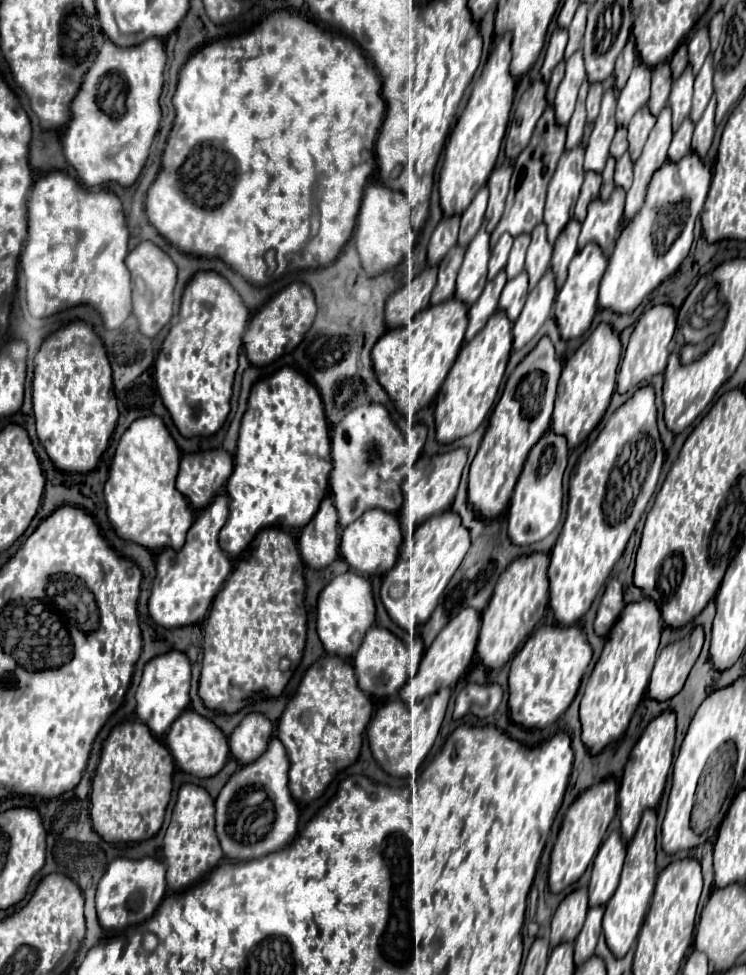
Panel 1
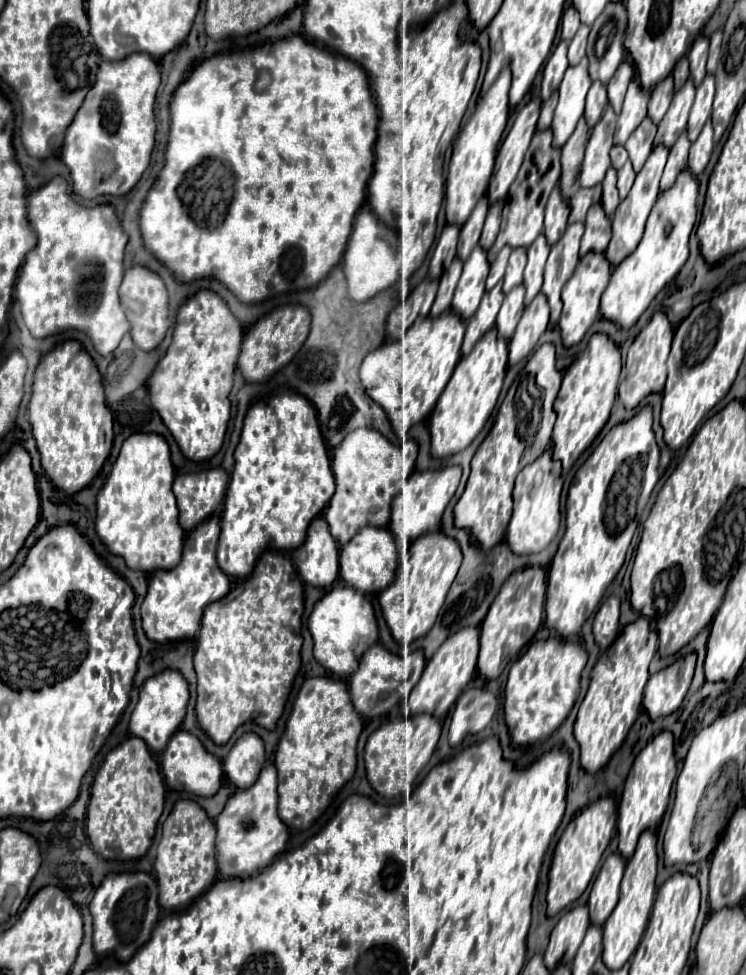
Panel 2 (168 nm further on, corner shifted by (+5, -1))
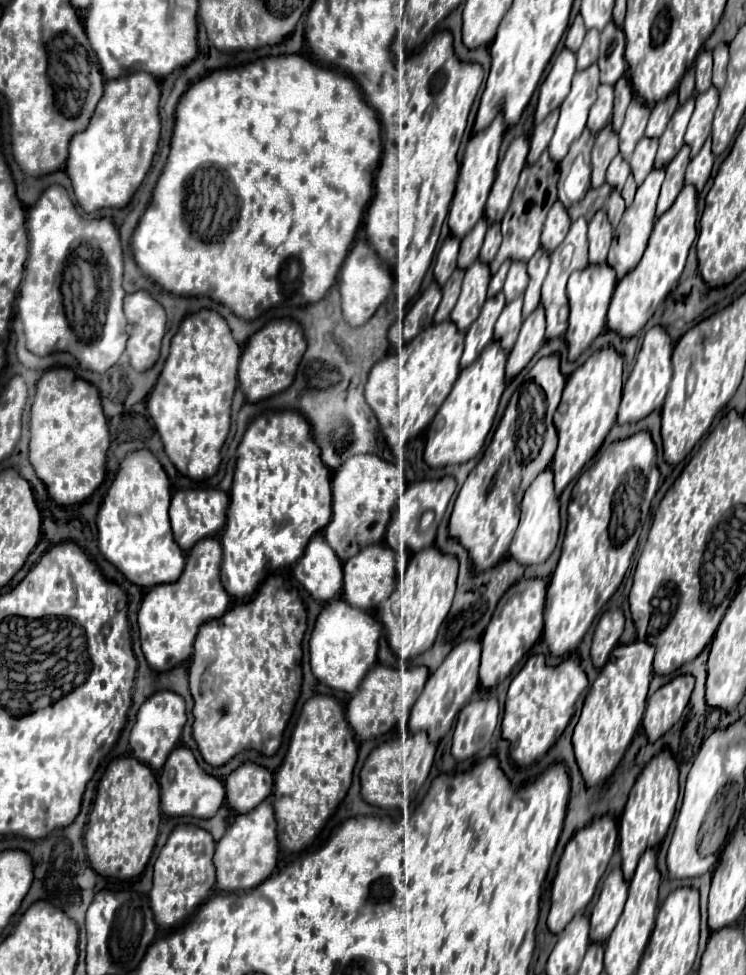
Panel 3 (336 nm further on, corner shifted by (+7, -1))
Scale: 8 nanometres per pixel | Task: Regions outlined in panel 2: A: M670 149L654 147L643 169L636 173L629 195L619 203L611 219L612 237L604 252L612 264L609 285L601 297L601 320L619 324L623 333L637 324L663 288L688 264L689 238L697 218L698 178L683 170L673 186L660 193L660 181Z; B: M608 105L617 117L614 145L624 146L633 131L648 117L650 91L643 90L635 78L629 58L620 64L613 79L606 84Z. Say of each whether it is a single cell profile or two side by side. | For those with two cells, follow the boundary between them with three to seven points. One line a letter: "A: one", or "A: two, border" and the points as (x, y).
A: two, border (659, 192), (649, 211), (641, 239), (630, 254), (613, 268)
B: two, border (634, 77), (625, 90), (625, 95), (621, 102), (621, 110), (617, 114)

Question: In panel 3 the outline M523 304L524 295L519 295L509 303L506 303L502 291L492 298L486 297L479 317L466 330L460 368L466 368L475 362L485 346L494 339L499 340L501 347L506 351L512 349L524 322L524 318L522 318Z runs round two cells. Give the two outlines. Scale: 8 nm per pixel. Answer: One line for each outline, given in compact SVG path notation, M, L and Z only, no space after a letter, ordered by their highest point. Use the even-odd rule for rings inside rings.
M502 291L492 298L486 297L479 317L466 330L464 350L460 359L460 368L470 366L482 354L485 346L494 340L494 326L505 306L506 299Z
M519 295L512 302L505 303L503 311L499 315L494 326L494 339L501 342L501 347L510 351L515 345L520 328L524 322L522 318L522 305L524 304L524 295Z

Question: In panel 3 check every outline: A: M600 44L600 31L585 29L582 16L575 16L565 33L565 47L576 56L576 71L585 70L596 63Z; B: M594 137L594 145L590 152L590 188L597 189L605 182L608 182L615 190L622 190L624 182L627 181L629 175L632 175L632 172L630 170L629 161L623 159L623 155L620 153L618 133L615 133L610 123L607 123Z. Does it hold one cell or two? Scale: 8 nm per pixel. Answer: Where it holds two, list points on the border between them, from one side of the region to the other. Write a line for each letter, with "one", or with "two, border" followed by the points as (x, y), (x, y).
A: two, border (587, 29), (582, 41), (575, 52)
B: two, border (619, 153), (608, 163), (605, 173), (606, 181)

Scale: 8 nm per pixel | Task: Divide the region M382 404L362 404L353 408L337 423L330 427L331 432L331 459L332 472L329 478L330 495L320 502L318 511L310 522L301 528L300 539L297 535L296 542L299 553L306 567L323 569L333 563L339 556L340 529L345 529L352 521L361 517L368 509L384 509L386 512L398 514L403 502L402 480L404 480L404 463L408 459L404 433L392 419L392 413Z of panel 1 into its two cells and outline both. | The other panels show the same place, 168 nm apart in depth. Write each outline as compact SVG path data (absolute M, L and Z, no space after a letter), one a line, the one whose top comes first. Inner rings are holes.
M362 404L353 408L337 423L330 427L332 472L329 478L329 490L337 511L340 529L345 529L352 521L361 517L368 509L384 509L398 514L403 502L402 480L404 463L408 459L404 433L392 419L392 413L382 404Z
M332 495L324 497L318 511L298 533L296 542L306 567L323 569L337 559L341 532Z

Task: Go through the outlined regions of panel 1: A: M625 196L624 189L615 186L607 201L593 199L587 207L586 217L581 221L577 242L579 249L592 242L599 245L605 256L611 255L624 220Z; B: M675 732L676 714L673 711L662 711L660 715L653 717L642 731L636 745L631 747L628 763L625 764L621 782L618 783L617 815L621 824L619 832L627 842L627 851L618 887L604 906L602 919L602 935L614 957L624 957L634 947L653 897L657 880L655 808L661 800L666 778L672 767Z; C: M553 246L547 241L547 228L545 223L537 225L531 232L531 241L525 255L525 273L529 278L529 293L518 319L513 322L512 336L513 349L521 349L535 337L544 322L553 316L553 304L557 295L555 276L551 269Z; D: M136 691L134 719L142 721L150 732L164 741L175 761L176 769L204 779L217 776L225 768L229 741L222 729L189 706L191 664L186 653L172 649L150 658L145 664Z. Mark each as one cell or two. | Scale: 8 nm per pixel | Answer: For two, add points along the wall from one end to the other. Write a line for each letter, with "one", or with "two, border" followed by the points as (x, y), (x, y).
A: one
B: two, border (654, 809), (648, 808), (641, 814), (639, 823), (628, 842)
C: two, border (550, 268), (541, 275), (537, 283), (529, 290)
D: two, border (189, 707), (171, 724), (163, 737)

